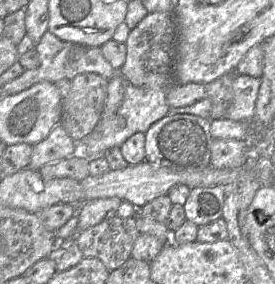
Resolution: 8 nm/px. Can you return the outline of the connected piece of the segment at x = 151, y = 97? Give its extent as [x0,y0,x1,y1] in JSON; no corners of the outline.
[77,78,212,158]

